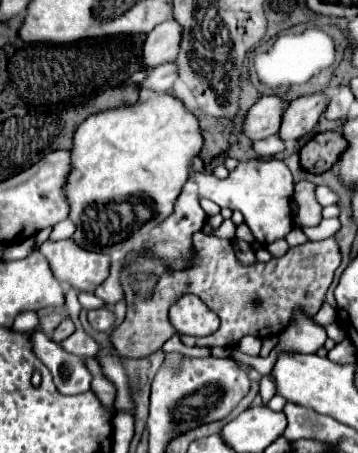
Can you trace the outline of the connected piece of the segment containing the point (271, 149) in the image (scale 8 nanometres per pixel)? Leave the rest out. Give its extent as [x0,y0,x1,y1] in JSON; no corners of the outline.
[254,134,284,158]

